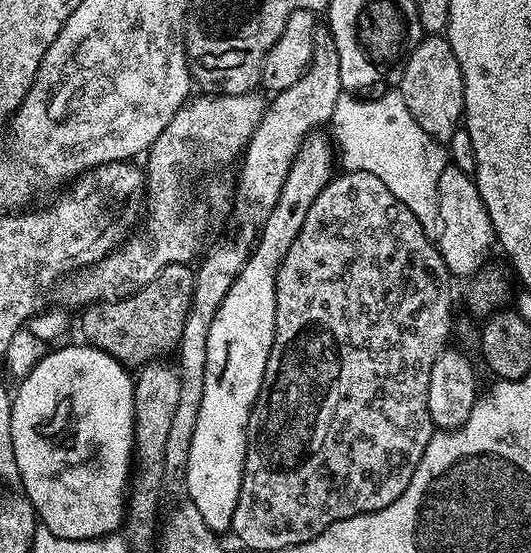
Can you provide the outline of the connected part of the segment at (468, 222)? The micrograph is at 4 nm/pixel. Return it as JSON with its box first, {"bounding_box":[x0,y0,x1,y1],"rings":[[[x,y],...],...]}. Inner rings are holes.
{"bounding_box":[437,165,496,277],"rings":[[[448,165],[441,173],[439,183],[440,209],[437,222],[437,246],[452,276],[473,277],[488,266],[491,246],[496,246],[493,221],[485,209],[485,201],[470,174],[462,172],[454,165]]]}

